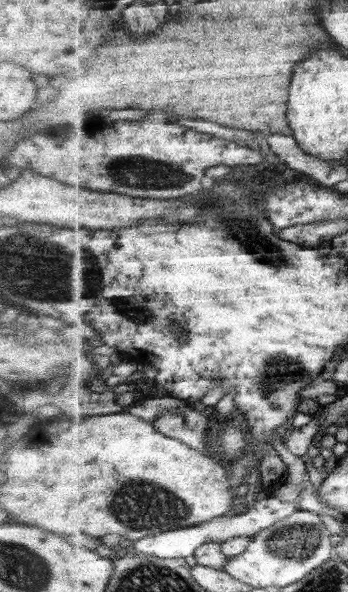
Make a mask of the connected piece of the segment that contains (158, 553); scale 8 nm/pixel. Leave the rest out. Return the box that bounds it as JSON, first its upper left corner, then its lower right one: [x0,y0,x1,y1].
[135,495,299,559]

